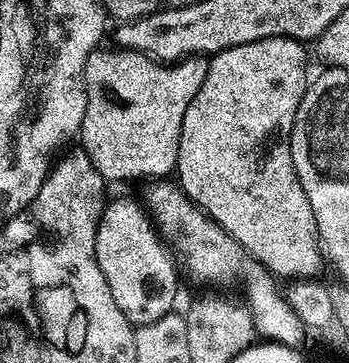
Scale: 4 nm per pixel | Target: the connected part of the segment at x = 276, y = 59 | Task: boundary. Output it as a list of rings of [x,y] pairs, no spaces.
[[[262,38],[258,42],[246,42],[242,46],[230,46],[226,50],[215,53],[208,60],[206,70],[206,82],[202,82],[202,90],[194,94],[194,102],[186,106],[186,118],[182,118],[182,134],[178,142],[178,158],[176,159],[175,179],[178,187],[184,195],[192,199],[192,203],[226,234],[230,234],[249,257],[252,256],[257,265],[263,266],[277,278],[312,278],[320,268],[322,261],[322,245],[314,222],[314,210],[310,210],[310,198],[306,198],[306,190],[302,190],[302,182],[294,170],[294,158],[290,154],[290,138],[292,137],[292,127],[298,106],[302,102],[304,92],[308,89],[310,75],[308,76],[308,52],[303,43],[290,38]]]

